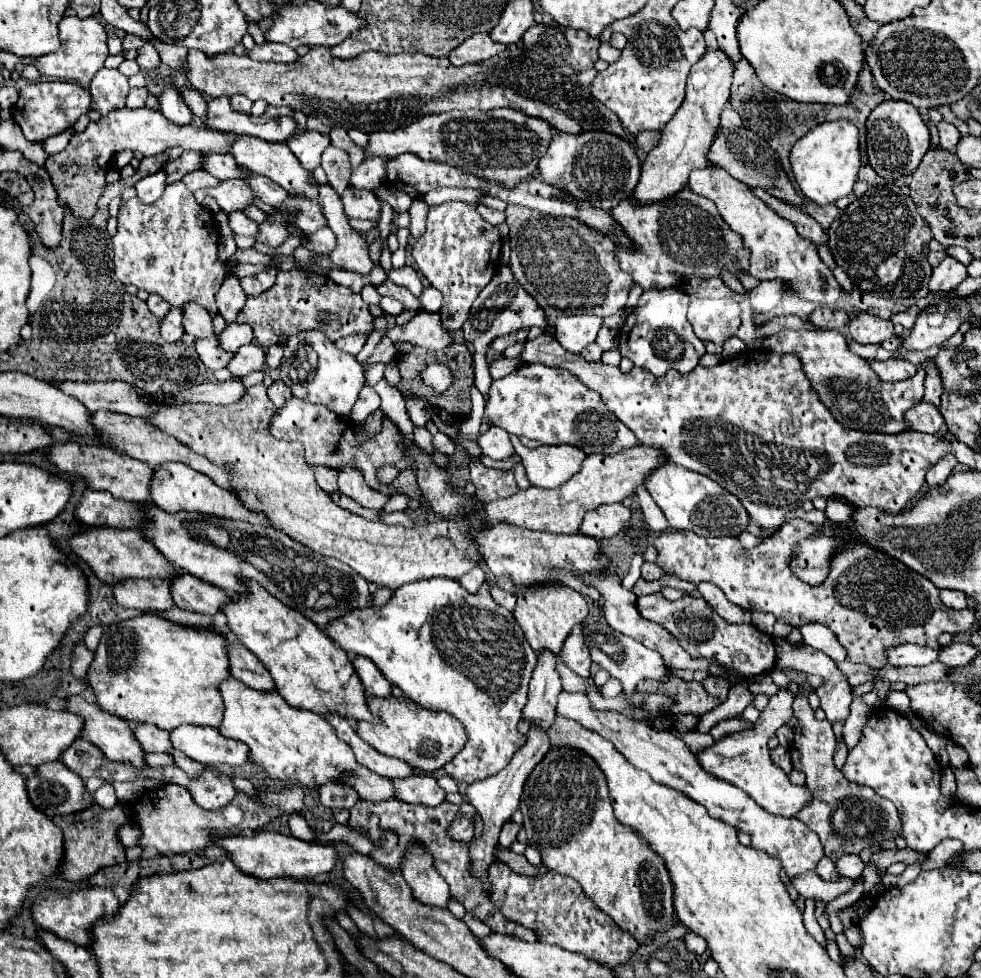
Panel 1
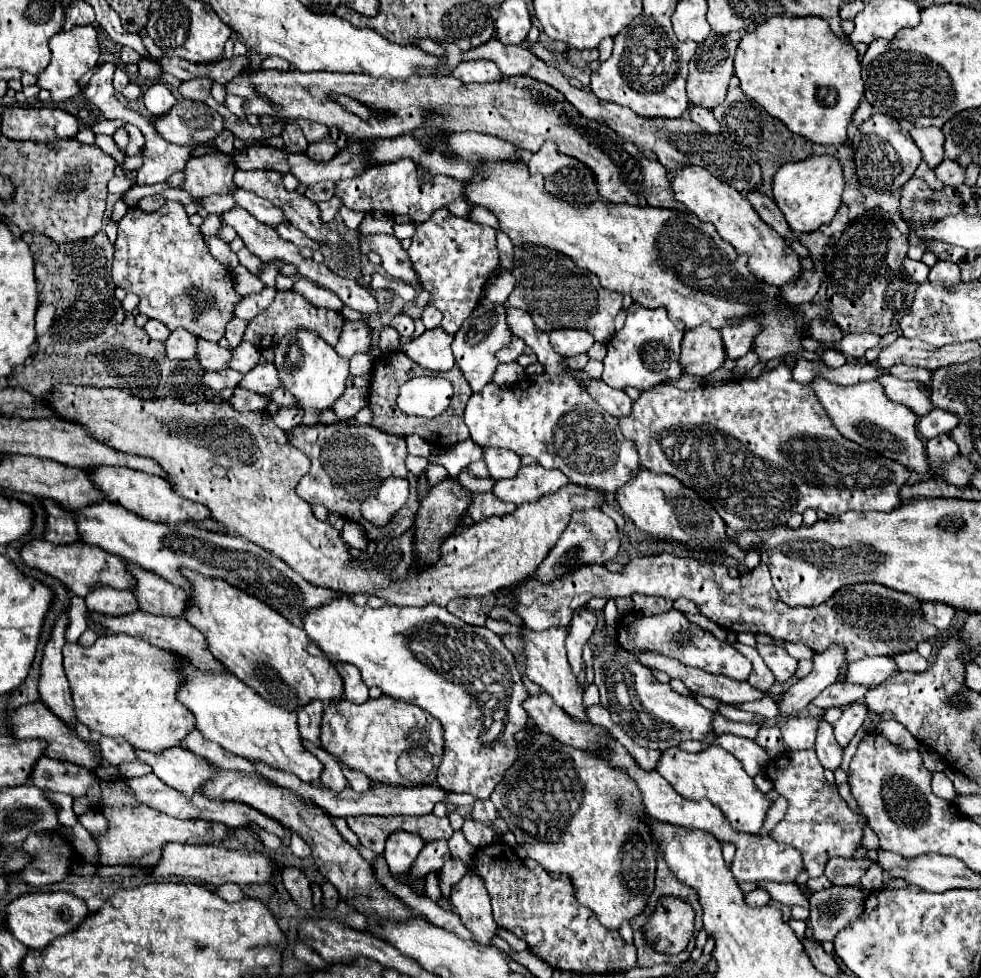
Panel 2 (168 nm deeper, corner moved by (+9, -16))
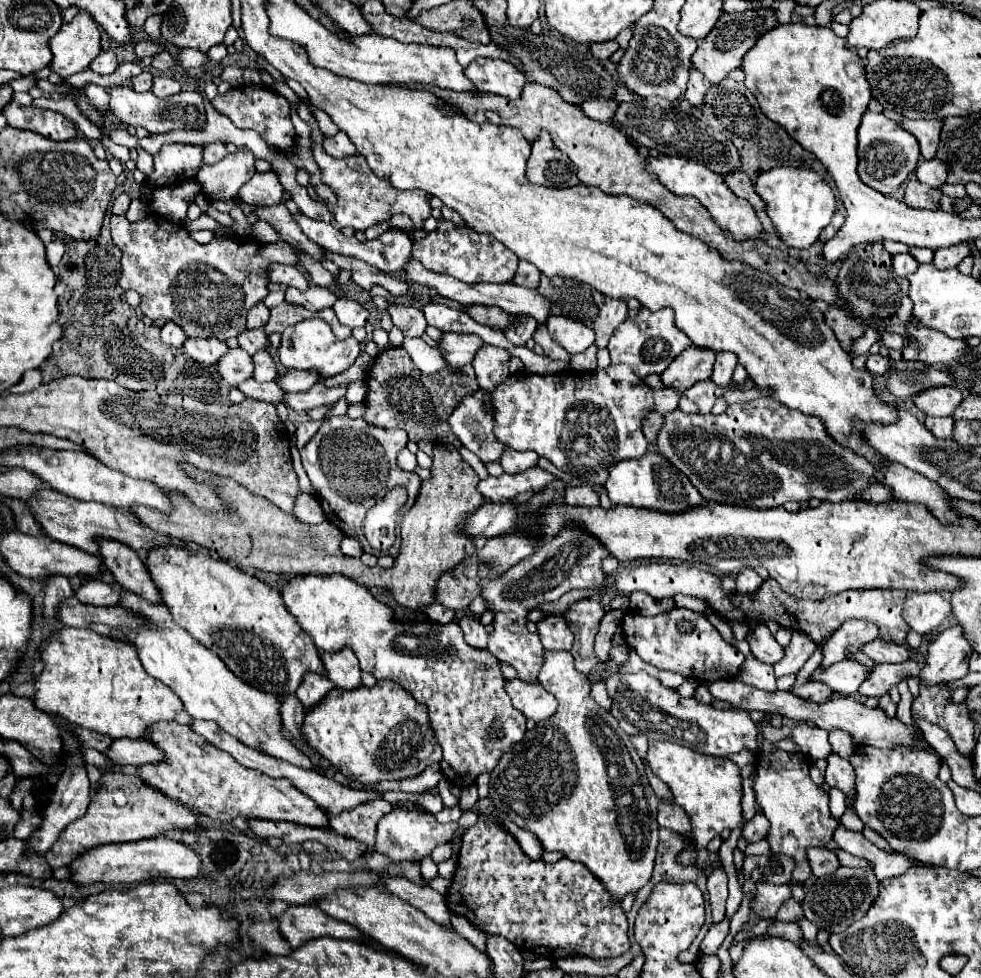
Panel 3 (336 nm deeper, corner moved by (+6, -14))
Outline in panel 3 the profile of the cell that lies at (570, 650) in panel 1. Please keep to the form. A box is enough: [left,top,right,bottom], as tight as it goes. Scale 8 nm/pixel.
[564,598,604,674]

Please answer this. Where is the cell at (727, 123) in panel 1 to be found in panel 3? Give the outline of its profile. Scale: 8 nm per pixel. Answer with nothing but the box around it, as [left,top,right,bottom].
[684,68,706,106]

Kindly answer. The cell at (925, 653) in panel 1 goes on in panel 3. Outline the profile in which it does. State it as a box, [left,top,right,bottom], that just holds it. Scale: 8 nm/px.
[812,660,872,696]

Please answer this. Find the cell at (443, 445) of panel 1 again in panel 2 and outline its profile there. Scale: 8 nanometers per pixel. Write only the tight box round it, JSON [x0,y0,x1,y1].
[405,456,427,474]

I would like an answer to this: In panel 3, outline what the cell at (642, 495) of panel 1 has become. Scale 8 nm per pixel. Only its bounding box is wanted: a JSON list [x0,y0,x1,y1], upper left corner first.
[486,366,733,488]

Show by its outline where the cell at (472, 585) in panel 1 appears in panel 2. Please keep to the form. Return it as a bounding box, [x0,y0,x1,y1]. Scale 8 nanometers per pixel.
[449,598,487,626]

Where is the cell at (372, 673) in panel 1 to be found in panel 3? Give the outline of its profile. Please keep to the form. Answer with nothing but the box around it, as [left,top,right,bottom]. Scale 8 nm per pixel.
[320,650,362,690]

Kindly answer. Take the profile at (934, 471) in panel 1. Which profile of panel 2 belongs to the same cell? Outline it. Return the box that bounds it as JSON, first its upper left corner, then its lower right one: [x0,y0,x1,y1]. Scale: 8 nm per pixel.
[925,434,959,466]

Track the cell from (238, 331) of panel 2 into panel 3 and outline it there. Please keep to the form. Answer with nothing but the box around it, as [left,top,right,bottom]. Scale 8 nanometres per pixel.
[238,328,268,356]

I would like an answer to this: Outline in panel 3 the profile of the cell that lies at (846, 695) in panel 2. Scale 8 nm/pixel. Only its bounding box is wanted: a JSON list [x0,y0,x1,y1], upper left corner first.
[792,682,834,702]

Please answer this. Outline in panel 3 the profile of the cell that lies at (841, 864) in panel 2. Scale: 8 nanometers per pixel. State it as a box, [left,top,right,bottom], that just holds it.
[808,848,840,878]

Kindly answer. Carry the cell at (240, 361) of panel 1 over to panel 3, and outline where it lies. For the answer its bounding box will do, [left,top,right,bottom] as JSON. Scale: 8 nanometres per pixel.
[274,370,318,392]

